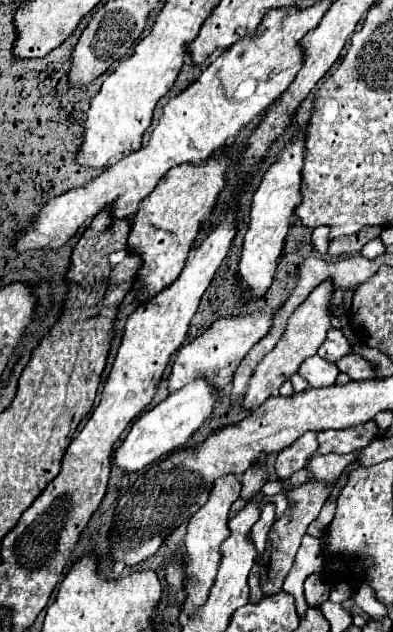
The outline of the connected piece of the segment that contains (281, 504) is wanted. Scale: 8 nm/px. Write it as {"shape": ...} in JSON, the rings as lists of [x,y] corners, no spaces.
{"shape":[[[265,496],[261,503],[273,502],[276,505],[276,517],[275,520],[278,520],[287,509],[287,499],[285,496]]]}

